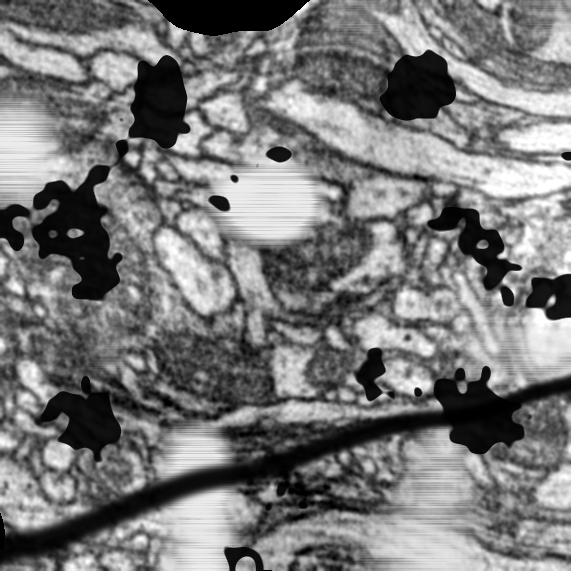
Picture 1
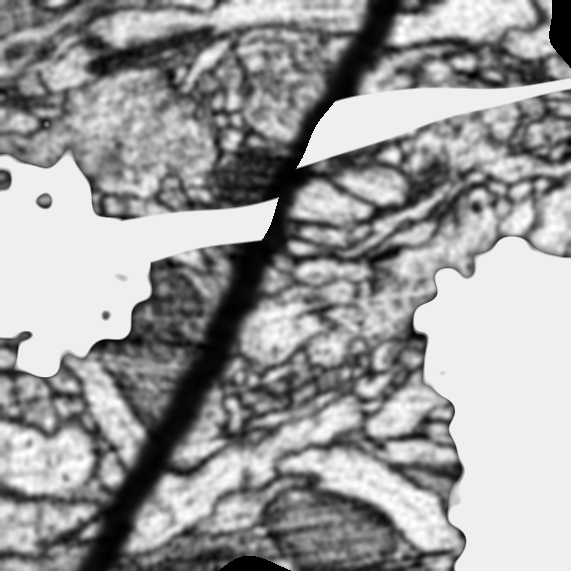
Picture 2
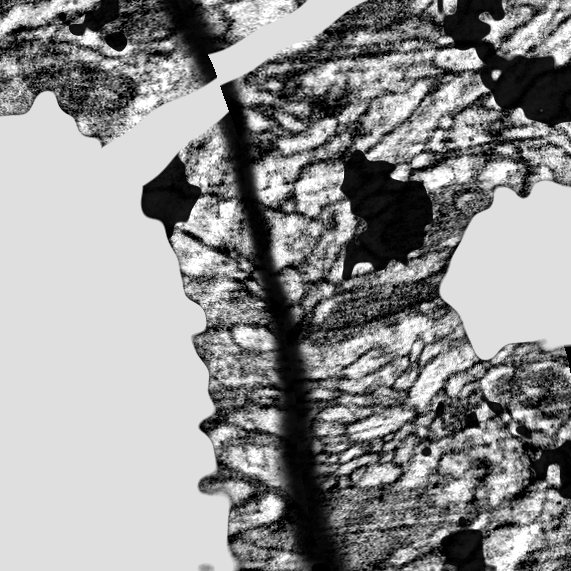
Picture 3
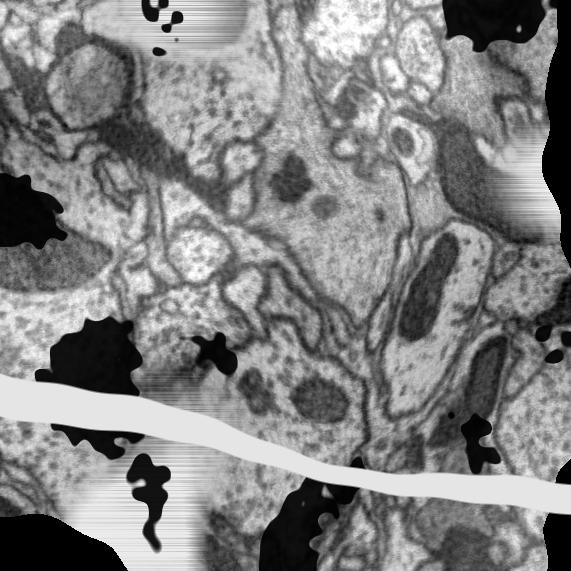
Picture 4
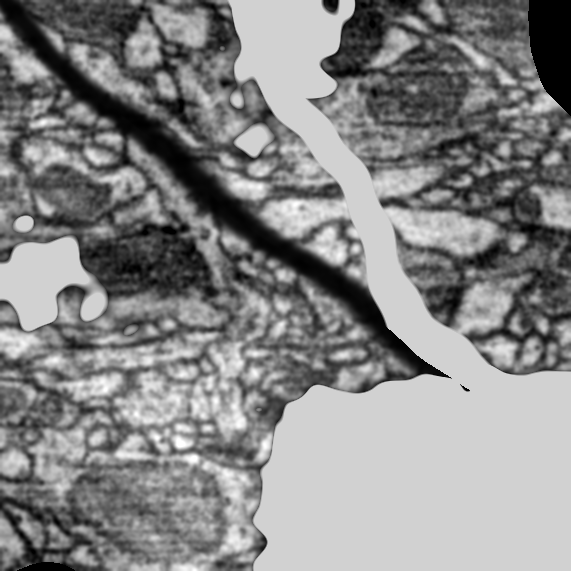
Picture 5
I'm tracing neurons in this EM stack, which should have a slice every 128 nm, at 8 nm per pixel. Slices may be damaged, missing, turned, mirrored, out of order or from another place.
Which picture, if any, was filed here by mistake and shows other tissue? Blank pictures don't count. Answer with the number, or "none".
4

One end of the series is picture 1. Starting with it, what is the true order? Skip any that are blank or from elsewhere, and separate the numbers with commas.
1, 5, 3, 2

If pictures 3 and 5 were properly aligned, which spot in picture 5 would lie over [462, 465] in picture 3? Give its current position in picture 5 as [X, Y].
[43, 452]

